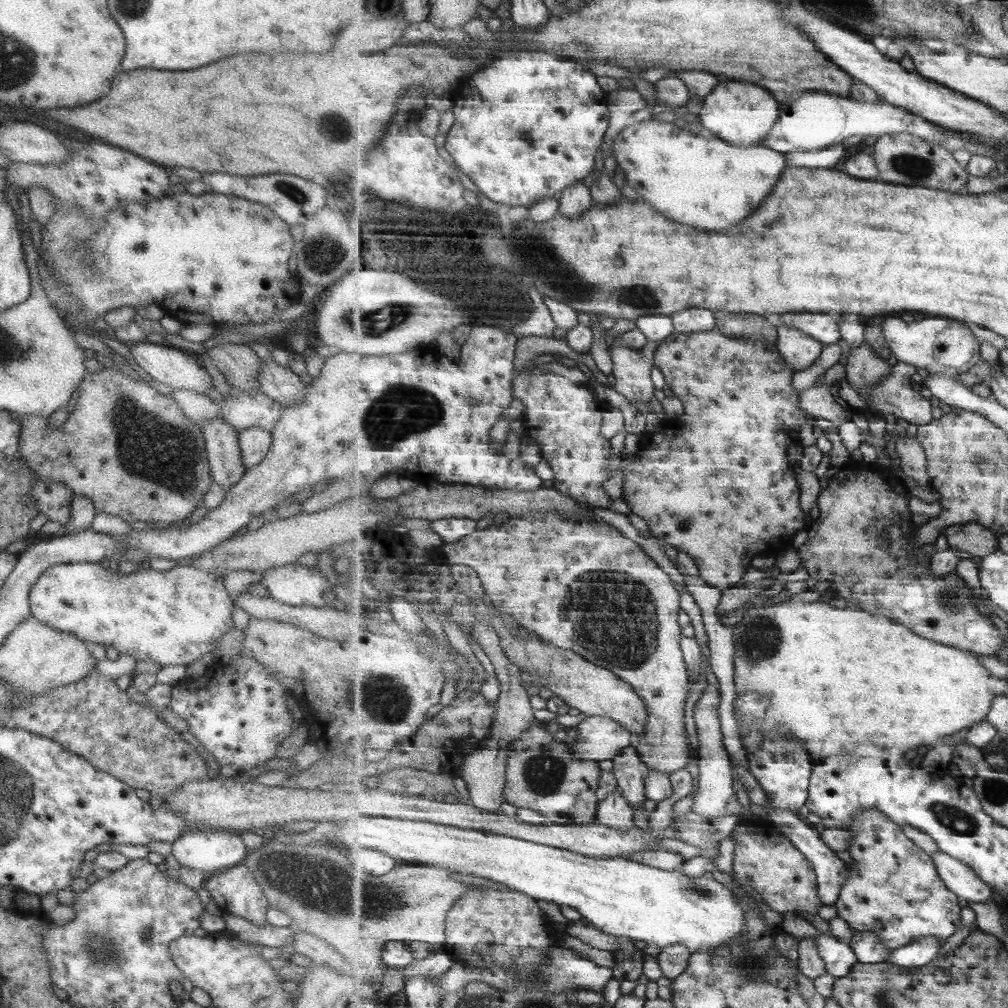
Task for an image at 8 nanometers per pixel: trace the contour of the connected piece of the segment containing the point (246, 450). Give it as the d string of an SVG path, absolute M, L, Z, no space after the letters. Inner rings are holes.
M263 428L242 430L238 438L243 466L248 469L264 460L270 451L273 441L272 433Z

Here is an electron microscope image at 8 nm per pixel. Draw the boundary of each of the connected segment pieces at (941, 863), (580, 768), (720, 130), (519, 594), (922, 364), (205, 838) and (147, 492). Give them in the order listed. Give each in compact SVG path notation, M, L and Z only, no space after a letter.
M944 851L937 852L934 860L941 877L962 900L969 902L990 902L996 892L969 864L954 858Z
M536 720L530 732L526 732L522 738L511 744L507 762L505 798L517 808L528 808L542 813L554 824L588 825L589 822L598 820L597 814L602 802L598 796L603 777L602 766L598 761L578 758L570 741L558 742L554 738L554 733L550 734L546 727L545 723Z
M722 82L707 96L701 110L705 132L736 146L765 145L780 116L780 101L766 88L748 82Z
M550 511L534 513L525 517L510 517L505 523L496 523L488 526L486 529L478 529L474 534L463 538L455 543L445 543L442 548L442 554L451 564L466 565L475 568L483 585L488 590L488 598L503 613L511 614L515 620L532 633L536 633L543 640L552 643L556 647L566 650L574 650L589 662L596 663L600 667L612 670L618 676L622 677L622 681L626 681L642 695L642 699L646 701L646 706L650 712L650 720L646 724L646 734L642 734L637 738L637 749L641 754L642 760L650 767L650 770L656 769L668 774L683 770L688 766L688 762L693 759L692 748L690 748L690 738L688 738L688 730L686 730L686 704L688 704L688 696L690 696L690 670L688 670L688 662L682 649L682 624L680 624L680 612L682 612L682 593L676 586L674 580L668 572L664 572L658 562L646 553L646 550L640 544L634 542L630 538L624 536L618 528L607 525L607 523L593 523L582 517L566 516L560 511Z
M898 315L888 318L882 327L898 362L907 362L918 368L930 368L936 356L936 338L952 326L952 320L925 316L921 322L906 322L896 316Z
M197 830L184 831L173 842L173 854L181 866L187 866L192 870L201 870L207 876L221 872L232 866L242 864L249 850L240 838L239 833L230 830Z
M103 367L98 372L87 371L78 387L80 391L76 406L61 427L50 427L49 417L42 415L19 415L21 433L19 434L18 448L27 466L39 478L51 478L54 482L63 482L75 496L89 498L94 503L96 513L105 512L106 514L112 514L129 523L141 520L147 523L173 522L178 525L192 520L195 511L205 506L204 495L211 489L212 483L203 428L194 424L183 413L181 406L176 402L172 394L163 395L156 388L150 386L150 382L141 378L134 380L130 375L123 373L122 369Z

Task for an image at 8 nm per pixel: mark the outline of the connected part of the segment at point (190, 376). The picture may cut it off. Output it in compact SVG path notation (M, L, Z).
M147 340L140 341L140 343L126 343L129 350L134 356L137 364L140 365L152 378L162 382L173 389L191 390L198 394L208 394L208 390L214 386L212 376L206 369L196 363L194 355L183 353L180 348L175 348L167 343L158 344L150 343Z

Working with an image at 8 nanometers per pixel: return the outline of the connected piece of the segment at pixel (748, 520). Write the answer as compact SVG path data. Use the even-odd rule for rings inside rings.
M716 328L711 331L704 331L699 333L679 333L678 331L674 331L665 341L661 342L661 345L658 347L657 355L656 355L657 367L664 372L666 378L666 384L672 387L672 390L680 397L680 400L684 402L686 407L686 412L681 417L678 417L676 420L670 421L668 423L662 424L662 429L658 432L652 432L651 434L645 435L644 440L642 442L642 447L640 451L636 455L636 460L634 463L625 467L624 470L624 500L629 504L632 508L632 512L641 516L648 522L648 526L650 532L654 537L662 538L667 541L670 545L674 546L677 550L682 549L684 552L690 554L696 559L698 566L701 570L701 576L704 577L712 586L718 587L720 590L725 591L729 588L734 588L739 585L742 580L744 580L744 576L746 576L746 572L752 566L752 559L754 556L759 555L775 555L779 556L782 553L785 553L786 550L792 548L792 542L794 542L794 536L798 534L798 532L802 532L802 530L809 529L808 520L806 520L806 512L802 509L802 488L800 488L800 480L796 478L796 475L793 474L794 463L790 462L790 448L794 446L794 444L802 446L802 426L804 424L808 424L810 422L810 415L806 413L800 406L800 402L802 402L802 394L800 390L796 390L794 388L794 368L791 364L786 360L785 354L781 351L779 347L778 341L776 343L769 343L768 341L758 341L756 339L739 339L732 338L727 334L724 334L720 329Z

